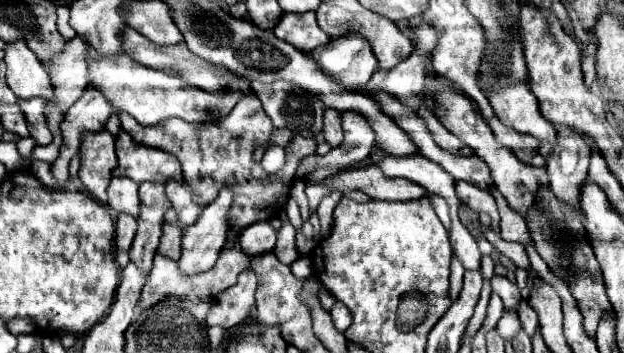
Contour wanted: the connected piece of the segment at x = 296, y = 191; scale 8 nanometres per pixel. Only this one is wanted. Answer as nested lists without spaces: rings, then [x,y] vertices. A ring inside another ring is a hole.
[[[302,180],[293,181],[289,191],[289,196],[297,202],[302,220],[309,220],[310,210],[308,200],[305,195],[305,182]]]

